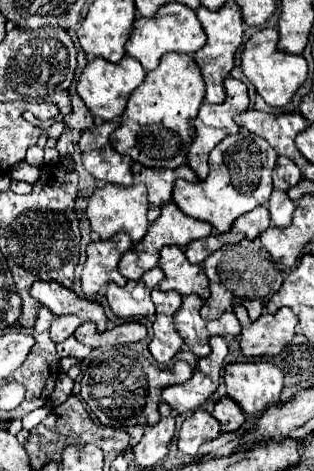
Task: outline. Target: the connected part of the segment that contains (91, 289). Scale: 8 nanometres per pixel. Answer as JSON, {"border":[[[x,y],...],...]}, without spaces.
{"border":[[[117,233],[107,241],[89,243],[87,247],[87,261],[81,275],[83,281],[83,295],[93,297],[99,293],[101,287],[107,283],[125,285],[127,279],[117,271],[117,263],[125,251],[131,249],[131,239],[125,233]]]}

